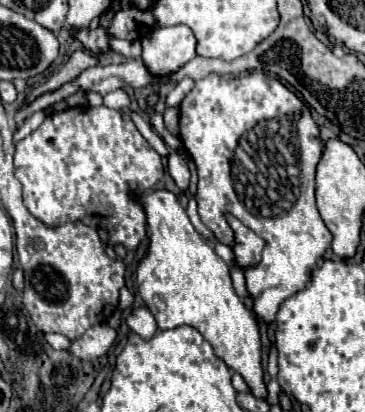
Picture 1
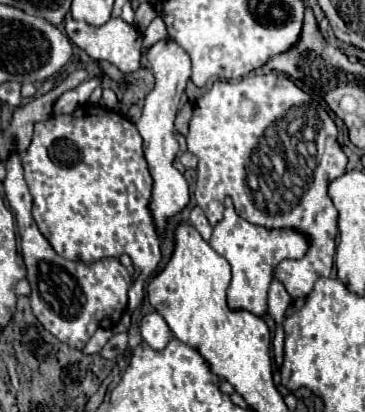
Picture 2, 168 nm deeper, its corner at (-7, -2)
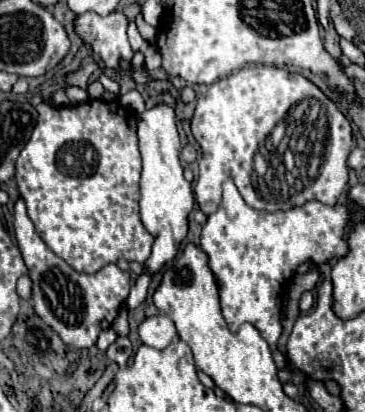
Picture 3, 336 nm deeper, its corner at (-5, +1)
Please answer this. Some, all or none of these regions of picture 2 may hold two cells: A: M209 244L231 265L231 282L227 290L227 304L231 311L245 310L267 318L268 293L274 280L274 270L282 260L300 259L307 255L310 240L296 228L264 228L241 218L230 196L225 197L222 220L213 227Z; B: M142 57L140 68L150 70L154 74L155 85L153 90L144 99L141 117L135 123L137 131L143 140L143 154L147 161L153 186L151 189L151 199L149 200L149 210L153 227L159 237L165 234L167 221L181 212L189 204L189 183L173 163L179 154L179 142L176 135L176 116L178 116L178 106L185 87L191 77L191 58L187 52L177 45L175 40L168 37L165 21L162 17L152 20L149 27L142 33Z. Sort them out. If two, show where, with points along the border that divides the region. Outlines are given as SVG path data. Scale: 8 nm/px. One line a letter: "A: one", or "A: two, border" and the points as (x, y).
A: one
B: two, border (168, 37), (157, 41), (146, 52), (149, 69)

